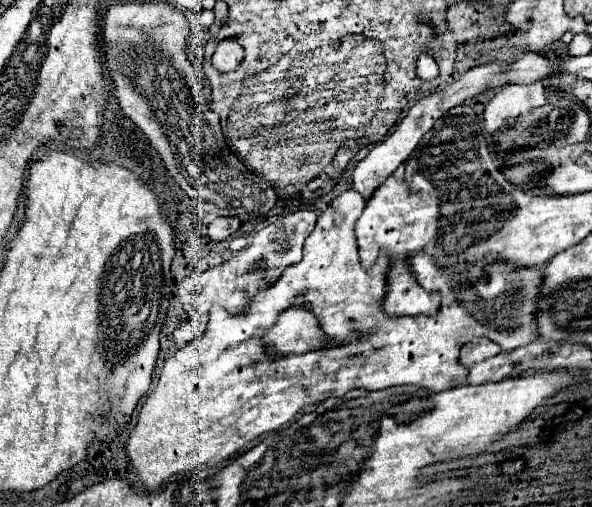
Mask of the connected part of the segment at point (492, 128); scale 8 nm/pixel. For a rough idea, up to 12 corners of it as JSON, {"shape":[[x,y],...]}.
{"shape":[[542,83],[508,85],[484,109],[492,137],[546,103]]}

